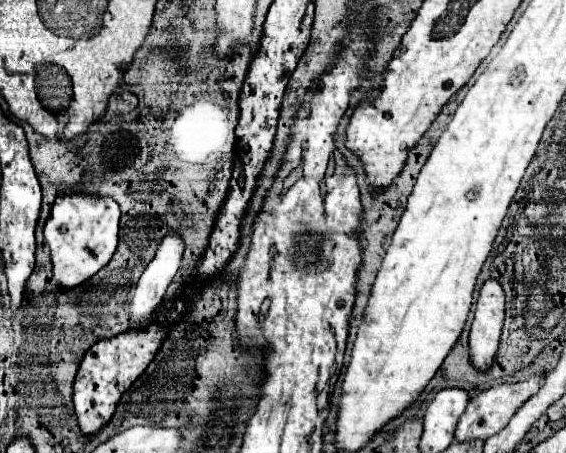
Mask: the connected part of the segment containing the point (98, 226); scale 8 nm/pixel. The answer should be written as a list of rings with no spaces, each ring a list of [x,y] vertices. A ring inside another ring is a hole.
[[[82,192],[60,194],[56,198],[52,214],[44,228],[44,236],[46,244],[50,246],[54,278],[64,288],[74,288],[86,282],[110,262],[118,246],[118,222],[120,208],[114,198],[102,198],[98,194],[82,194]]]

